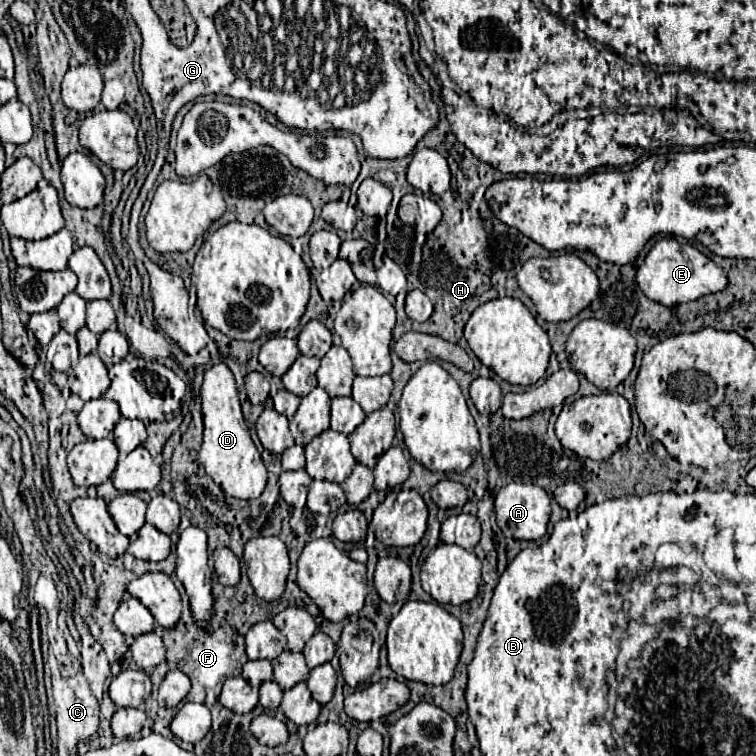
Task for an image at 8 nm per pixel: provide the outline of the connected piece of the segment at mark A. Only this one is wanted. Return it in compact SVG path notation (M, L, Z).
M508 484L495 497L496 522L504 536L518 540L540 540L546 534L546 524L550 516L550 496L536 484Z

